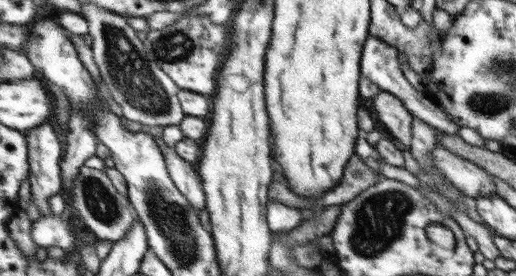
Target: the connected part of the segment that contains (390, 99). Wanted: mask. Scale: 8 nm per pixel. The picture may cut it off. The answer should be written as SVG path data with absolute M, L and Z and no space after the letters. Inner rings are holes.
M380 90L374 97L374 109L393 137L404 145L410 145L414 116L407 111L403 101L389 91Z

